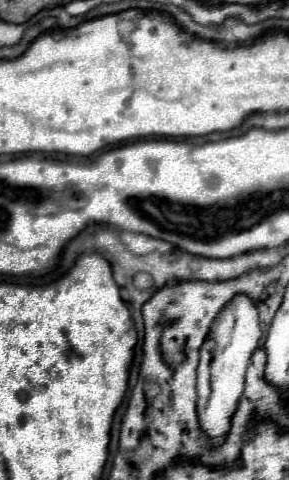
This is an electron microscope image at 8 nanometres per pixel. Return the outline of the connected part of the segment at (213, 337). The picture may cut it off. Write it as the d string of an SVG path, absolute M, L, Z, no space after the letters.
M238 294L238 298L232 298L218 314L218 318L212 322L210 334L202 344L200 350L200 366L198 366L198 422L204 438L212 446L224 444L224 440L230 434L232 416L236 414L240 396L244 392L244 374L250 362L250 356L254 354L258 340L262 336L260 322L258 322L258 310L250 298L244 294Z

